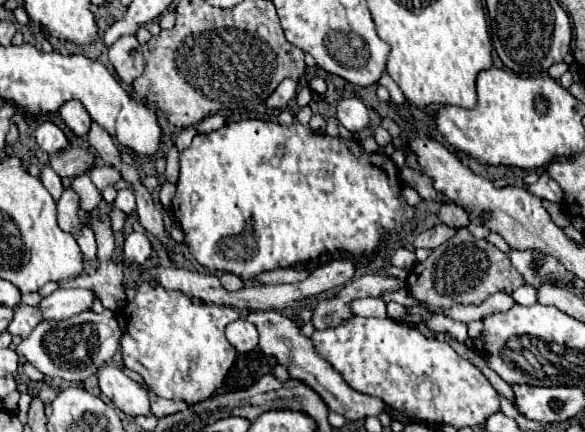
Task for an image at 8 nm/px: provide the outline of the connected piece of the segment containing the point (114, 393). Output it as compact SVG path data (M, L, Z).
M113 364L103 366L99 372L99 388L101 392L111 398L111 402L129 416L151 416L149 406L149 390L131 380L123 370Z

